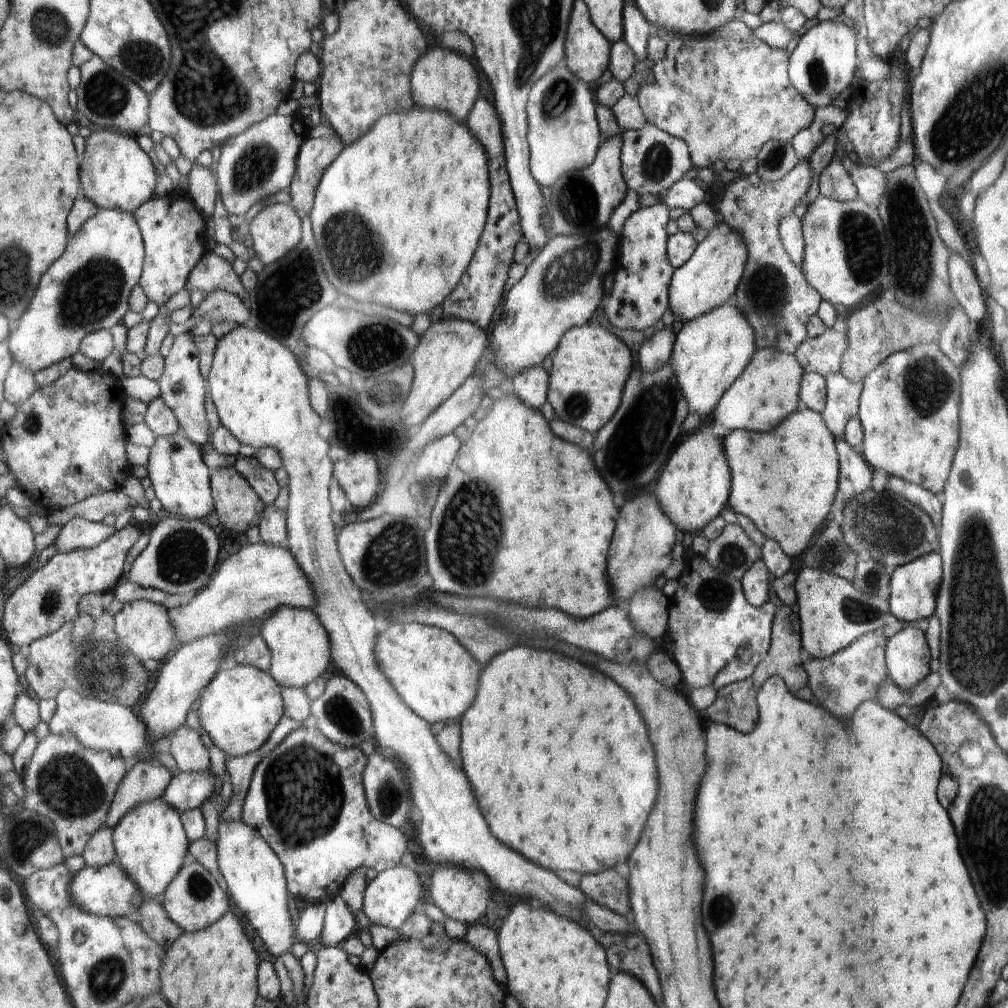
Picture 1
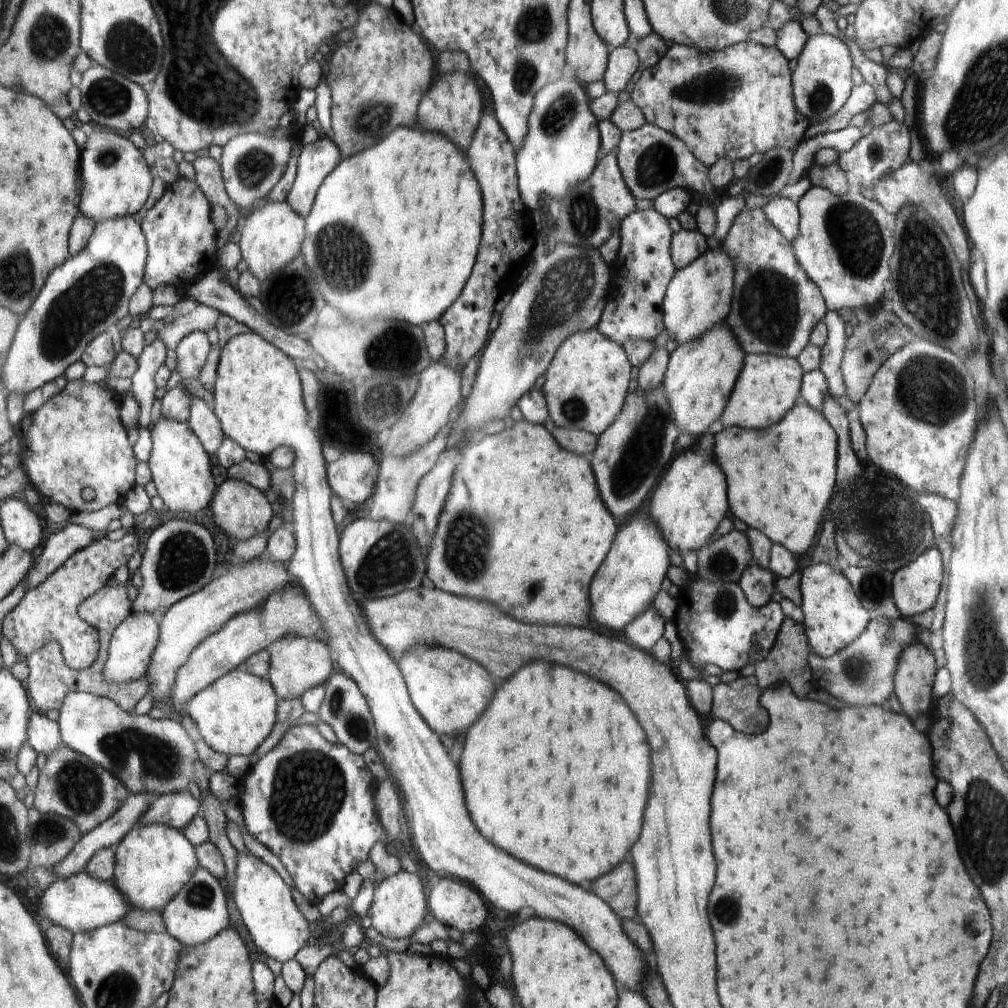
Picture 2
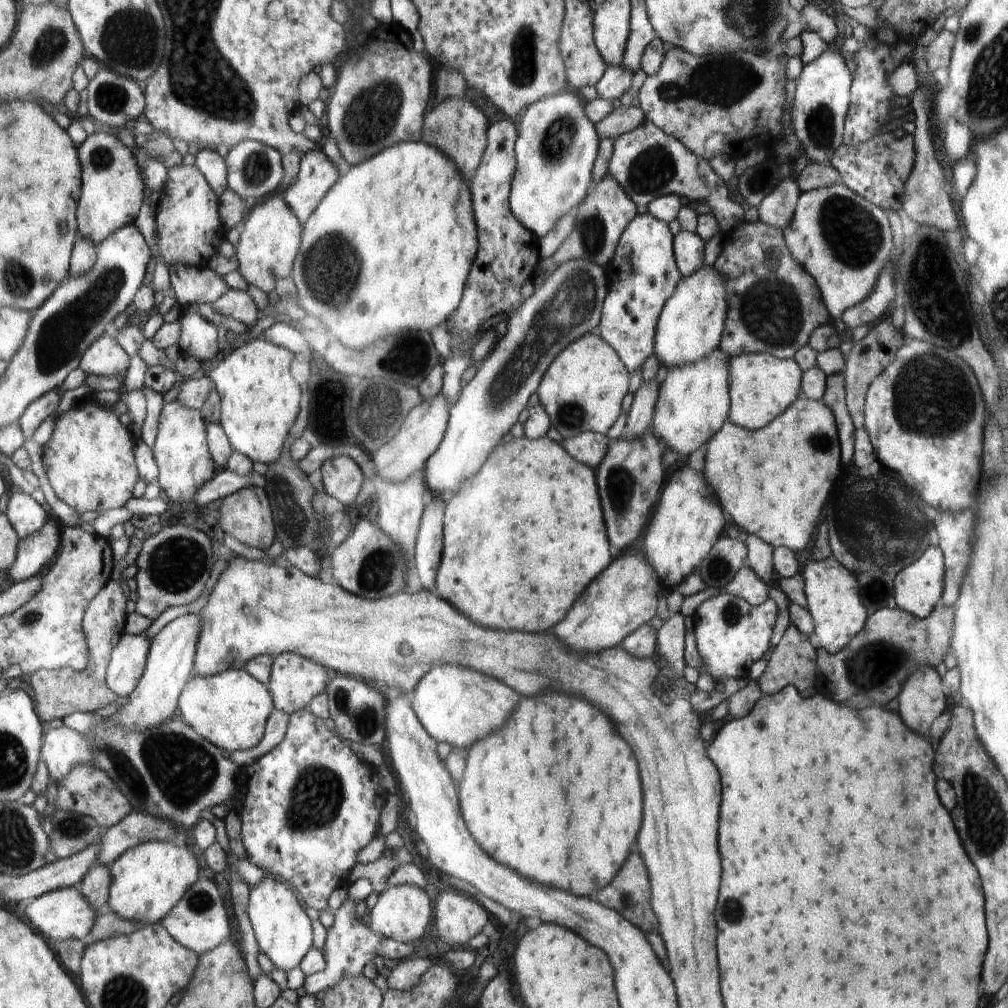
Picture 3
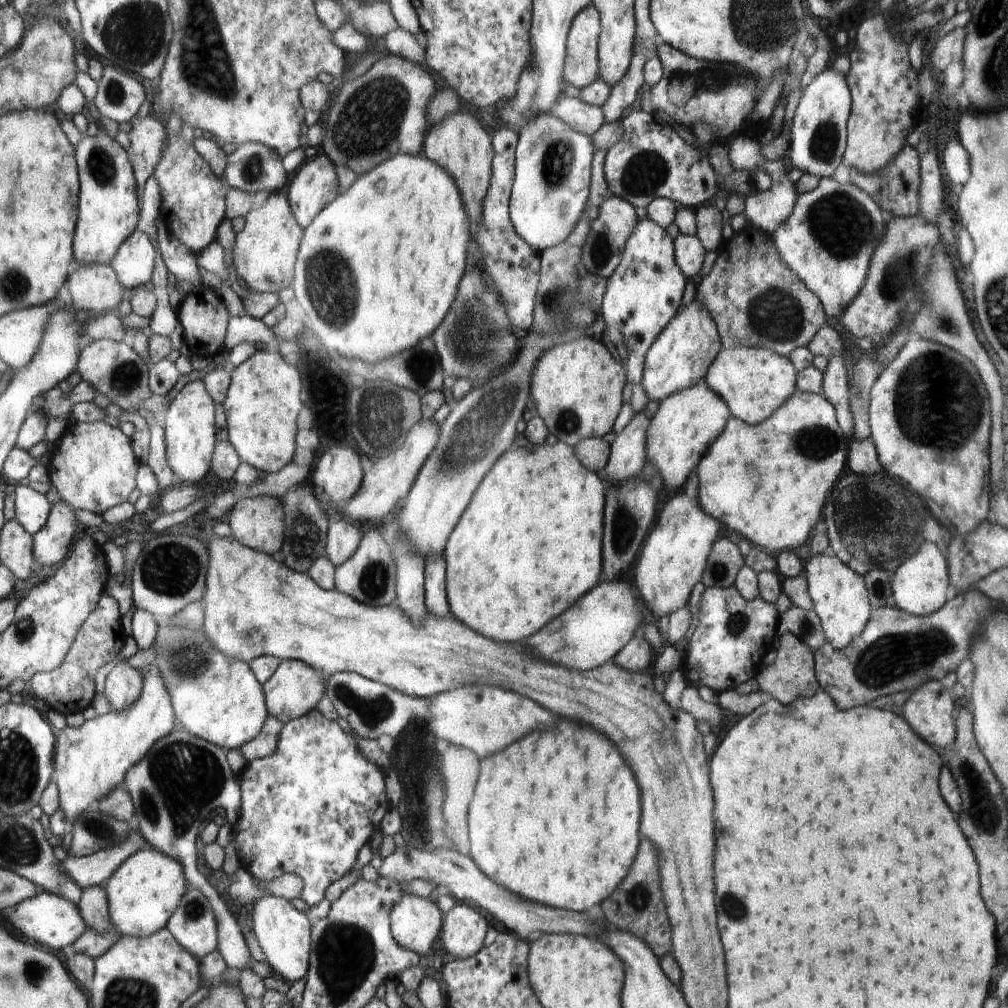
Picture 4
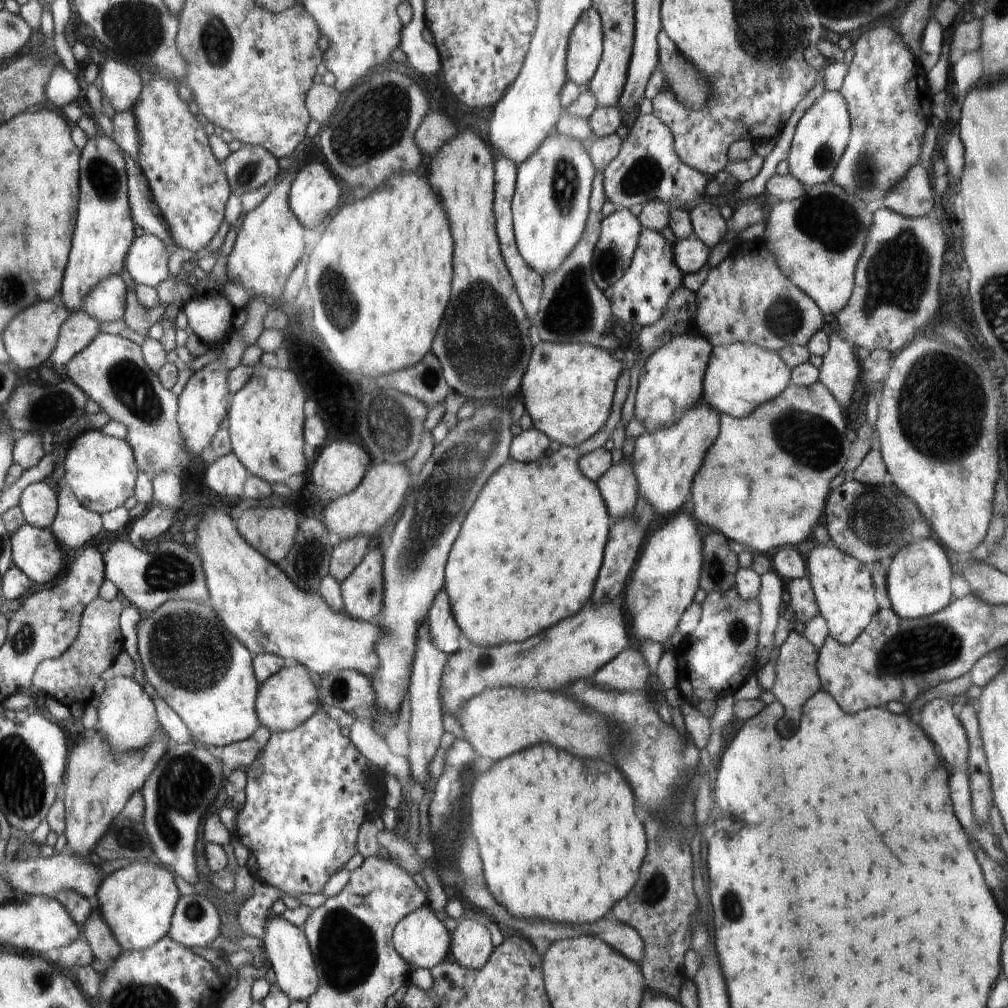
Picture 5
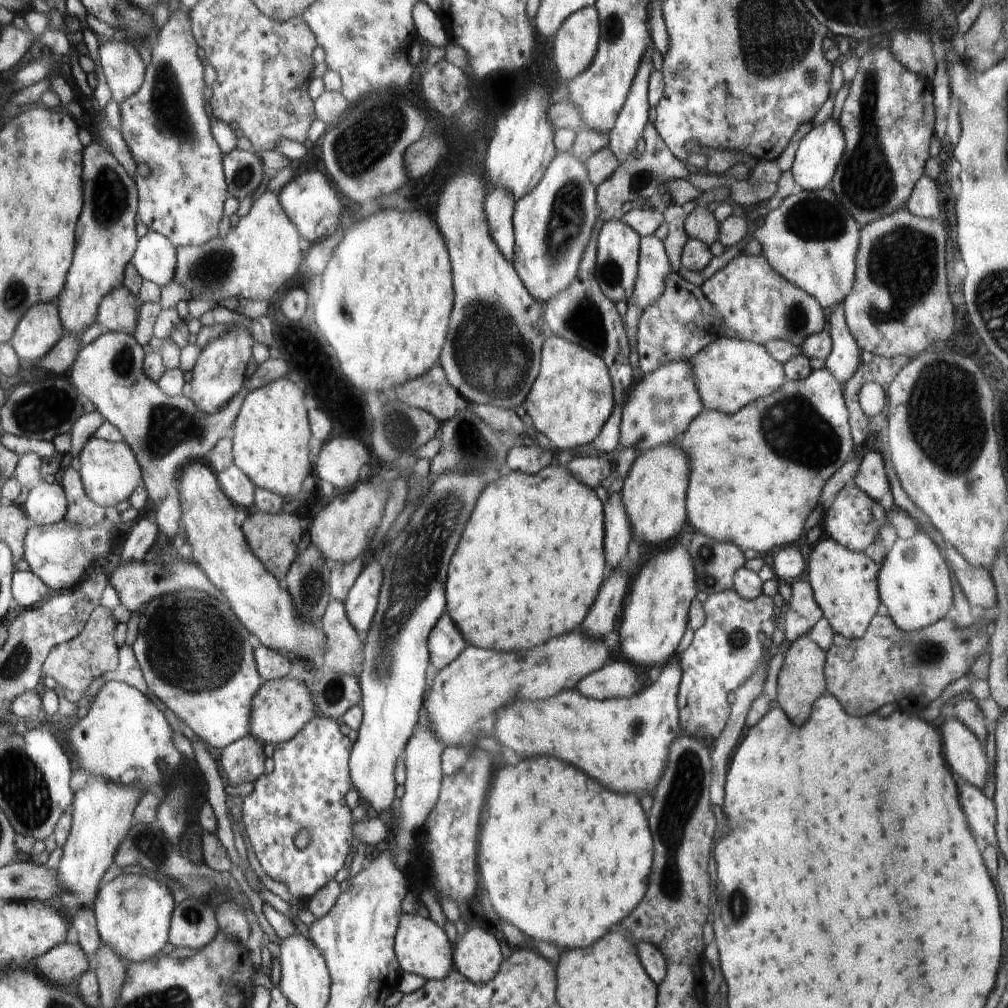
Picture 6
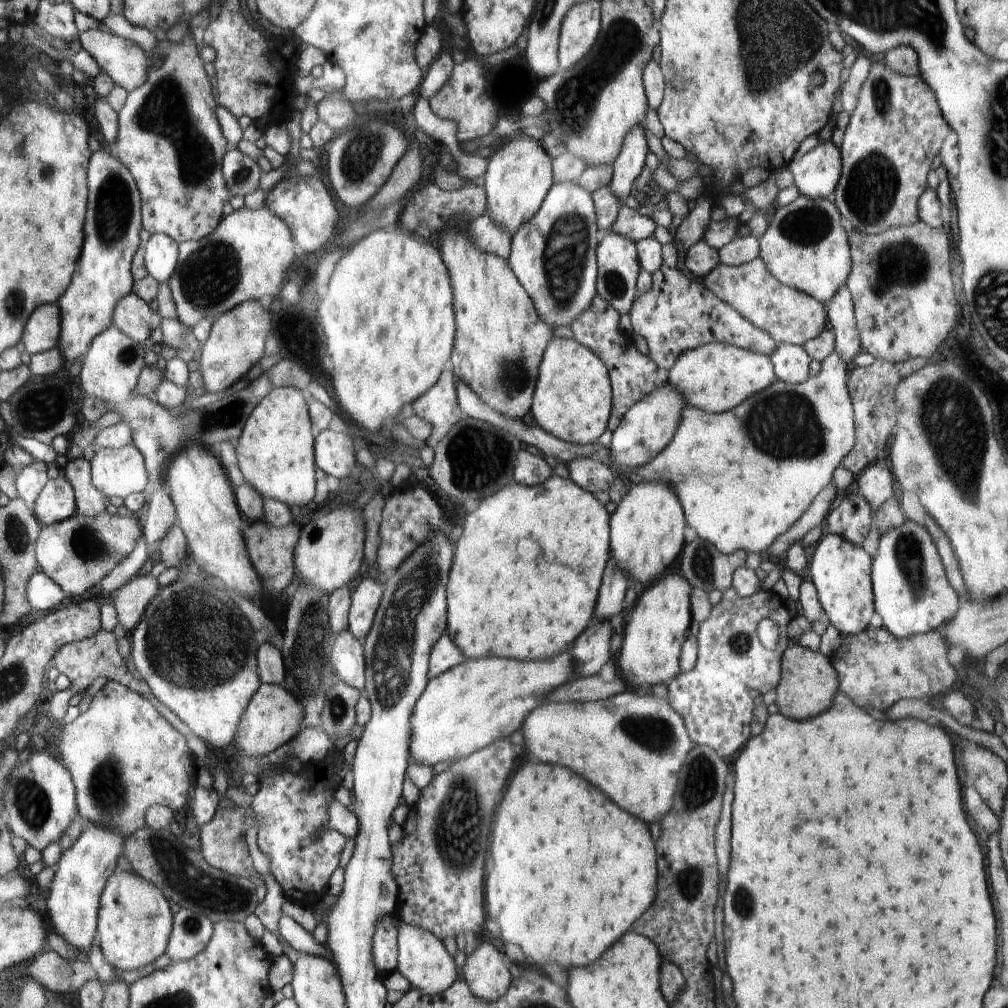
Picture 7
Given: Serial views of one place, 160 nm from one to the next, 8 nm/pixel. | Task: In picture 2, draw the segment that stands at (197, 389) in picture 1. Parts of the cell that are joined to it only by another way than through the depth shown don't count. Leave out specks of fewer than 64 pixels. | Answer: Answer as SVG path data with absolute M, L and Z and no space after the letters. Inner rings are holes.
M191 332L182 338L171 354L170 366L172 369L180 371L180 381L189 382L190 379L197 378L202 365L207 361L209 352L208 333ZM184 390L192 399L191 415L187 423L201 439L205 451L209 452L210 456L217 454L218 447L221 446L222 441L226 437L224 429L221 427L221 421L218 420L216 413L206 401L203 401L200 397L194 397L189 391Z

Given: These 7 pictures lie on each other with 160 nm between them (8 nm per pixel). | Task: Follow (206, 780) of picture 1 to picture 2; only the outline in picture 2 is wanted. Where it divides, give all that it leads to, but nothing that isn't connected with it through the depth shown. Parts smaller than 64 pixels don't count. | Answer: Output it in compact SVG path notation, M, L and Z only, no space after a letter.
M168 793L152 799L148 810L140 818L144 825L166 825L179 831L201 811L200 800L188 793Z

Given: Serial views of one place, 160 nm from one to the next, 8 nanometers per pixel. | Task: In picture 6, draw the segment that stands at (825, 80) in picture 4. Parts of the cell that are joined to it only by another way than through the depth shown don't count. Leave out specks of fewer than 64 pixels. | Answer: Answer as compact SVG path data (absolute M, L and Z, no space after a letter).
M831 118L821 126L812 127L811 131L802 138L791 166L797 189L816 191L832 183L833 176L845 154L846 143L843 130L840 124Z

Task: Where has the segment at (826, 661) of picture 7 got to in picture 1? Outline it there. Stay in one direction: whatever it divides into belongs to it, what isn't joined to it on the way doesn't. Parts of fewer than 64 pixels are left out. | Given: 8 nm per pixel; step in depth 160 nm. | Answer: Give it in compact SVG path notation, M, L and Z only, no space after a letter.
M782 606L780 609L777 609L776 618L773 620L772 646L769 648L769 654L766 655L766 658L760 664L755 665L753 675L751 676L757 690L764 686L773 676L782 677L782 680L785 680L794 696L796 696L796 692L800 688L804 688L807 685L806 672L802 668L804 653L802 652L803 644L800 644L801 628L798 615L790 606Z

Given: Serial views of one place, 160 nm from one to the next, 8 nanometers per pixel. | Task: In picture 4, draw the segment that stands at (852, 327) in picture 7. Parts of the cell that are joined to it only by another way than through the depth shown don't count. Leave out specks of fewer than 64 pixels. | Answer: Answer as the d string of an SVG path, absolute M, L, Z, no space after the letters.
M842 355L833 356L824 370L824 391L822 394L834 406L838 426L848 439L853 436L853 412L849 403L849 386L846 365Z

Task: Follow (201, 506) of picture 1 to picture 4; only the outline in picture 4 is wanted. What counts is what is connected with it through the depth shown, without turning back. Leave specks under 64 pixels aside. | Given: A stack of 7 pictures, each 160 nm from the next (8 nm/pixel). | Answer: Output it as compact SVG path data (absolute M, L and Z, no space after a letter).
M203 380L188 382L169 404L168 409L163 412L161 421L165 432L167 461L176 480L178 482L186 480L191 484L202 480L202 474L206 476L206 472L210 470L212 452L216 450L218 441L216 403Z

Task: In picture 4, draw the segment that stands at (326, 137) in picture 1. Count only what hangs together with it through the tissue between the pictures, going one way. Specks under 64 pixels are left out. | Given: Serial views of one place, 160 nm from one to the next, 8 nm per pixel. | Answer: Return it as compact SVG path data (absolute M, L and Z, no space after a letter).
M310 154L298 166L287 188L287 196L296 222L302 228L309 227L321 210L338 196L338 178L326 155Z

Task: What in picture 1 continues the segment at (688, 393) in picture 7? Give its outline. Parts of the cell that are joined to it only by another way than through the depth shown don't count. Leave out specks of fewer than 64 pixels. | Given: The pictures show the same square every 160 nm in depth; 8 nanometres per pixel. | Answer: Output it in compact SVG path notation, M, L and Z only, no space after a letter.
M773 348L758 349L758 356L754 356L754 364L746 369L746 376L726 391L717 404L714 422L728 428L746 428L754 432L770 432L774 430L788 414L796 412L800 402L801 380L806 373L795 355Z

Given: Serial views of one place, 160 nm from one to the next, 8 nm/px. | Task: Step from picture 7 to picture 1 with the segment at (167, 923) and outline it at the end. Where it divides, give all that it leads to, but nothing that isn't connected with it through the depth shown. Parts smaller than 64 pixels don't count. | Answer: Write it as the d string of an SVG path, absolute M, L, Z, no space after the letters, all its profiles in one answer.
M162 798L129 810L113 828L113 845L116 862L138 884L145 898L161 899L169 884L177 878L176 874L181 872L184 858L188 858L188 840L178 811Z

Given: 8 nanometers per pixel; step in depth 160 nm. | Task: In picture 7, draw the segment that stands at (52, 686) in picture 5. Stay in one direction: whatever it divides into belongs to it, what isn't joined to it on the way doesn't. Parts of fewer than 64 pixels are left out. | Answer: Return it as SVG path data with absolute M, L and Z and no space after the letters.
M102 629L98 631L96 635L88 637L87 639L81 640L80 642L73 642L65 644L56 655L54 655L54 666L59 670L60 674L65 674L70 680L70 686L65 690L59 690L56 696L50 701L50 720L62 724L62 718L67 712L69 707L68 701L71 696L74 694L82 694L84 690L92 684L92 680L96 680L99 676L104 676L108 678L109 681L116 681L120 684L125 685L126 688L129 688L131 691L137 692L140 696L146 697L146 700L150 701L150 704L164 716L176 730L180 730L186 738L192 736L190 728L184 726L174 713L166 708L153 694L150 690L150 687L147 685L147 682L136 676L132 676L124 662L122 662L122 656L118 652L118 646L116 646L116 636L112 634L112 631L106 631Z

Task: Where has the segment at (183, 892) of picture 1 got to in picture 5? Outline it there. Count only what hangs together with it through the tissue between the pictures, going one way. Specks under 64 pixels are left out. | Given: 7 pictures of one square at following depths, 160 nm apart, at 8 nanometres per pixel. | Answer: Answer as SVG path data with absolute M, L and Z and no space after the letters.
M182 895L171 918L170 938L189 949L205 949L220 934L218 911L206 895Z

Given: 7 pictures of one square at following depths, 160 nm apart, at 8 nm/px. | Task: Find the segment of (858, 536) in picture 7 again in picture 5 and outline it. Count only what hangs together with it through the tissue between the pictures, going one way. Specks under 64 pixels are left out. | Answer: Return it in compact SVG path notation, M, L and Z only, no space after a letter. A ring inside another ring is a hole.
M849 477L831 493L825 512L826 528L831 538L831 544L836 545L843 553L852 554L850 532L854 532L868 546L866 548L868 552L864 552L864 554L870 554L870 558L862 562L869 567L874 561L882 562L882 558L886 558L886 556L893 558L901 548L912 543L912 536L902 522L894 496L892 496L892 492L886 490L886 486L868 486ZM870 504L872 504L872 508L870 508ZM870 528L872 528L872 538L870 538Z

